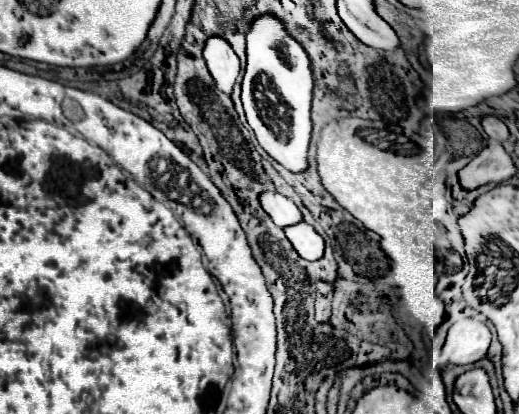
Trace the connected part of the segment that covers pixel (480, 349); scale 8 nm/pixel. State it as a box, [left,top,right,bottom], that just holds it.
[439,320,491,364]

